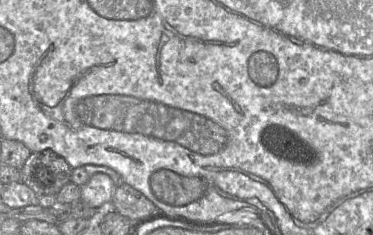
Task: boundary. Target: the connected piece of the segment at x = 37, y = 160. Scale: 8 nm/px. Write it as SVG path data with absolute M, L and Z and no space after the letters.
M51 149L32 152L21 169L22 182L37 196L55 195L71 181L72 168Z

